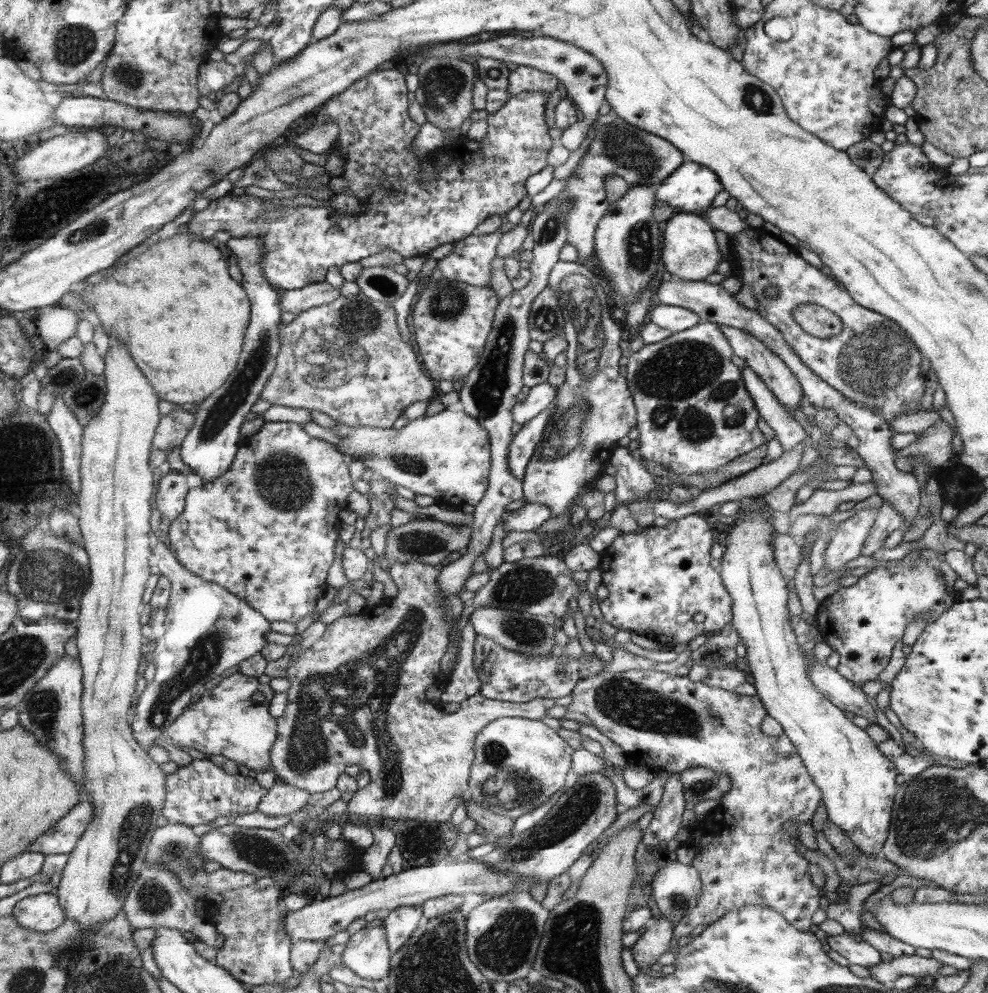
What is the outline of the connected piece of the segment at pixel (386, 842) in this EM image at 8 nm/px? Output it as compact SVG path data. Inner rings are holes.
M369 824L368 827L373 834L374 842L370 848L365 849L362 855L362 870L372 875L373 879L380 879L382 869L395 849L396 834L386 826Z

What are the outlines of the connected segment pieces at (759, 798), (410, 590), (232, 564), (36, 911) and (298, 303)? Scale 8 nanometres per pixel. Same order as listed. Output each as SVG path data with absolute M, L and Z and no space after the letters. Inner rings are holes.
M627 670L624 672L610 672L602 671L597 675L592 675L591 677L586 677L578 680L576 685L572 690L572 702L566 707L567 711L572 713L584 714L588 717L588 720L592 722L592 726L596 727L604 736L607 736L623 748L626 753L635 752L642 756L648 754L655 759L656 771L666 771L672 773L680 773L682 770L696 768L697 766L706 767L714 769L716 771L724 771L730 775L732 779L732 788L724 797L720 798L720 804L718 810L722 815L722 820L708 820L705 822L702 818L699 818L692 826L688 829L690 831L690 836L684 843L686 846L690 846L695 851L694 861L692 866L698 871L700 880L702 880L702 897L698 899L696 907L694 907L690 912L688 912L674 928L674 937L676 940L680 937L686 937L690 935L692 930L696 926L708 925L712 922L718 921L723 918L728 912L732 910L737 910L737 908L748 907L748 906L760 906L760 907L770 907L771 910L776 910L779 914L783 915L783 918L791 923L792 926L798 927L800 931L810 931L810 926L812 926L812 914L818 910L818 886L812 884L810 876L808 876L808 862L794 850L792 846L792 841L800 843L798 840L798 830L796 828L785 829L784 822L788 819L796 819L796 821L806 821L806 823L811 823L812 816L820 804L820 798L823 798L823 792L820 792L816 786L815 782L812 782L810 778L811 773L807 770L806 764L804 764L803 759L800 758L798 748L786 735L780 735L777 737L766 735L761 729L760 724L764 718L768 717L768 712L763 704L763 701L754 696L748 696L745 694L736 694L735 692L730 692L722 688L714 688L704 684L702 682L696 682L688 679L688 676L678 676L677 674L672 676L666 672L655 671L655 670Z
M394 562L386 570L394 584L398 587L398 595L394 598L384 597L379 602L371 602L355 615L344 615L327 624L327 629L312 647L301 650L295 654L295 660L292 659L287 669L287 678L290 681L290 688L286 691L287 708L283 716L277 719L279 738L276 738L272 746L272 765L277 777L282 778L284 782L298 786L302 790L308 790L310 794L326 792L334 789L339 782L340 776L343 776L348 765L358 765L361 769L367 770L371 776L370 782L366 787L358 789L356 794L348 802L347 811L356 816L382 816L382 818L392 818L392 820L412 819L444 822L450 821L452 813L458 807L462 794L468 793L468 782L470 776L470 767L475 759L475 738L482 732L486 725L499 720L500 718L526 718L541 720L547 716L548 710L556 702L552 698L542 698L530 700L528 702L508 702L503 700L490 700L480 693L474 694L470 698L460 703L460 708L453 714L444 712L442 704L428 701L428 690L432 686L443 686L443 680L446 678L444 673L444 658L448 658L448 646L452 646L452 630L456 630L456 622L464 618L464 610L468 608L468 602L464 602L464 587L460 589L458 595L448 595L446 599L440 593L440 573L442 571L436 565L424 562Z
M265 422L262 429L251 438L243 439L235 461L231 469L220 478L211 482L203 483L202 486L192 488L187 497L187 506L177 519L170 523L168 531L168 546L176 550L176 557L189 572L195 576L215 583L217 586L227 588L232 594L251 603L260 614L264 615L270 622L274 620L285 620L286 622L304 622L310 612L315 612L316 606L320 606L320 598L328 594L328 572L332 570L336 562L338 540L340 534L344 534L344 517L341 514L349 511L348 498L352 498L352 491L356 491L356 474L352 474L352 458L346 457L337 450L339 446L329 444L324 440L312 438L296 423L290 422Z
M54 892L28 896L20 900L12 912L21 928L46 934L59 929L67 921L61 900Z
M327 281L304 286L298 290L280 291L280 303L284 312L297 315L316 306L330 304L340 296L340 289L334 288Z

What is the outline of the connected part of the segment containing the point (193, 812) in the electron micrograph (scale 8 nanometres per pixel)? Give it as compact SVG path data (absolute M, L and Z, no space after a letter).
M193 759L188 766L178 767L174 773L168 774L167 778L167 802L163 805L163 815L170 823L186 824L186 826L198 826L198 824L209 824L218 816L238 816L246 812L258 810L260 801L268 792L256 781L255 778L241 775L240 772L234 775L226 773L214 762L207 759Z

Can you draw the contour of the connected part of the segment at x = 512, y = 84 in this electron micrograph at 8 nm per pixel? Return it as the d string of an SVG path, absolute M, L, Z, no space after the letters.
M518 66L509 72L509 94L515 96L522 92L539 93L552 95L558 88L561 88L559 81L554 74L548 74L531 66Z

